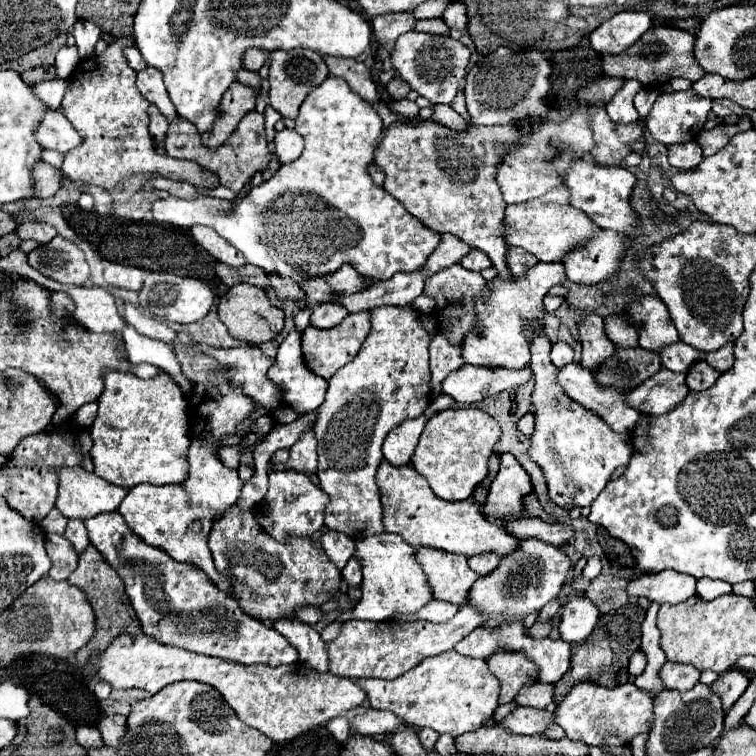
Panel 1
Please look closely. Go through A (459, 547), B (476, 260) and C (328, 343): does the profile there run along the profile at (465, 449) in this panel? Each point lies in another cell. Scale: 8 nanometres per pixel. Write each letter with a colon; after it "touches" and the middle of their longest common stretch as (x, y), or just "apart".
A: touches (432, 489)
B: apart
C: apart

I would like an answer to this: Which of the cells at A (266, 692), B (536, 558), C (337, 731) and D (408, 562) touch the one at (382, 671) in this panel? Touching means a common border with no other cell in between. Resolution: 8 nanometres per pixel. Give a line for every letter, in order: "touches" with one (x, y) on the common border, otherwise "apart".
A: touches (342, 676)
B: touches (477, 612)
C: apart
D: touches (365, 619)

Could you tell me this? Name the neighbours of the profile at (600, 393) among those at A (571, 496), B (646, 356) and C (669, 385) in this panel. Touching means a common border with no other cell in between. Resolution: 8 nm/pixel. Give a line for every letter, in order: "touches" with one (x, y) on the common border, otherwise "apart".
A: touches (586, 407)
B: touches (607, 386)
C: touches (630, 405)

